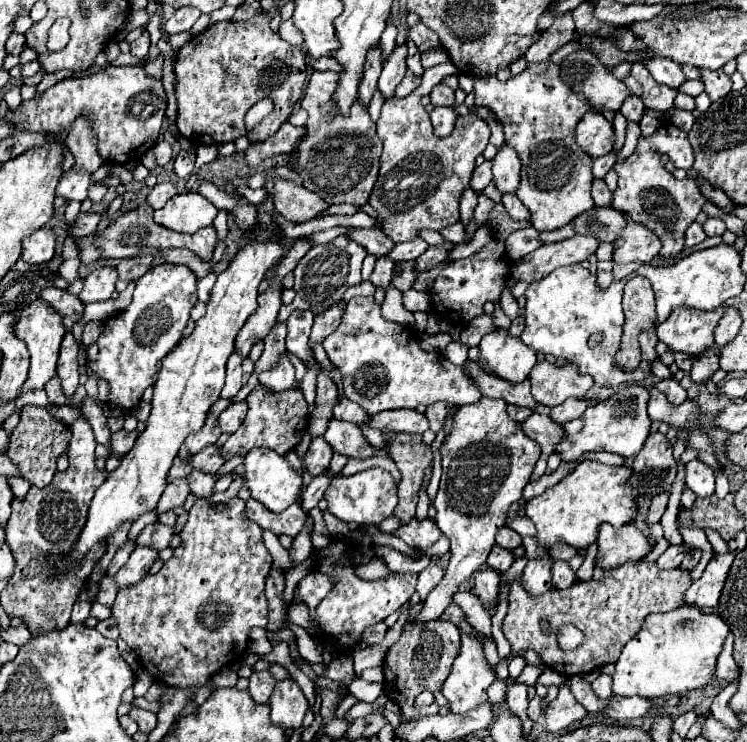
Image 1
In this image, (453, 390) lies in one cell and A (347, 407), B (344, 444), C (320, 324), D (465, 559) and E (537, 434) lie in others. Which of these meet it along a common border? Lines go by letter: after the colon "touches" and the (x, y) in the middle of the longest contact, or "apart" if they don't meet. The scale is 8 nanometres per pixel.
A: touches (358, 405)
B: apart
C: touches (338, 325)
D: touches (472, 402)
E: apart

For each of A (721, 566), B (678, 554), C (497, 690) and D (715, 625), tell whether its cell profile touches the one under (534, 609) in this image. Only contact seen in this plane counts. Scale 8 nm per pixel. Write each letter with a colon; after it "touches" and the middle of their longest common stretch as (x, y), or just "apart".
A: touches (685, 591)
B: touches (665, 569)
C: apart
D: touches (641, 627)

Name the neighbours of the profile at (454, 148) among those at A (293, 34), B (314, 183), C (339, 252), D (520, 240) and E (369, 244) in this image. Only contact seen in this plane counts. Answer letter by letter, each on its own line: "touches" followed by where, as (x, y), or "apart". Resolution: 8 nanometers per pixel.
A: apart
B: touches (379, 160)
C: apart
D: apart
E: touches (388, 236)

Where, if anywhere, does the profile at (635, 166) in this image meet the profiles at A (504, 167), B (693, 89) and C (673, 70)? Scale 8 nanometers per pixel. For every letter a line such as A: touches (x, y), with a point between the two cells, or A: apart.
A: apart
B: apart
C: apart

